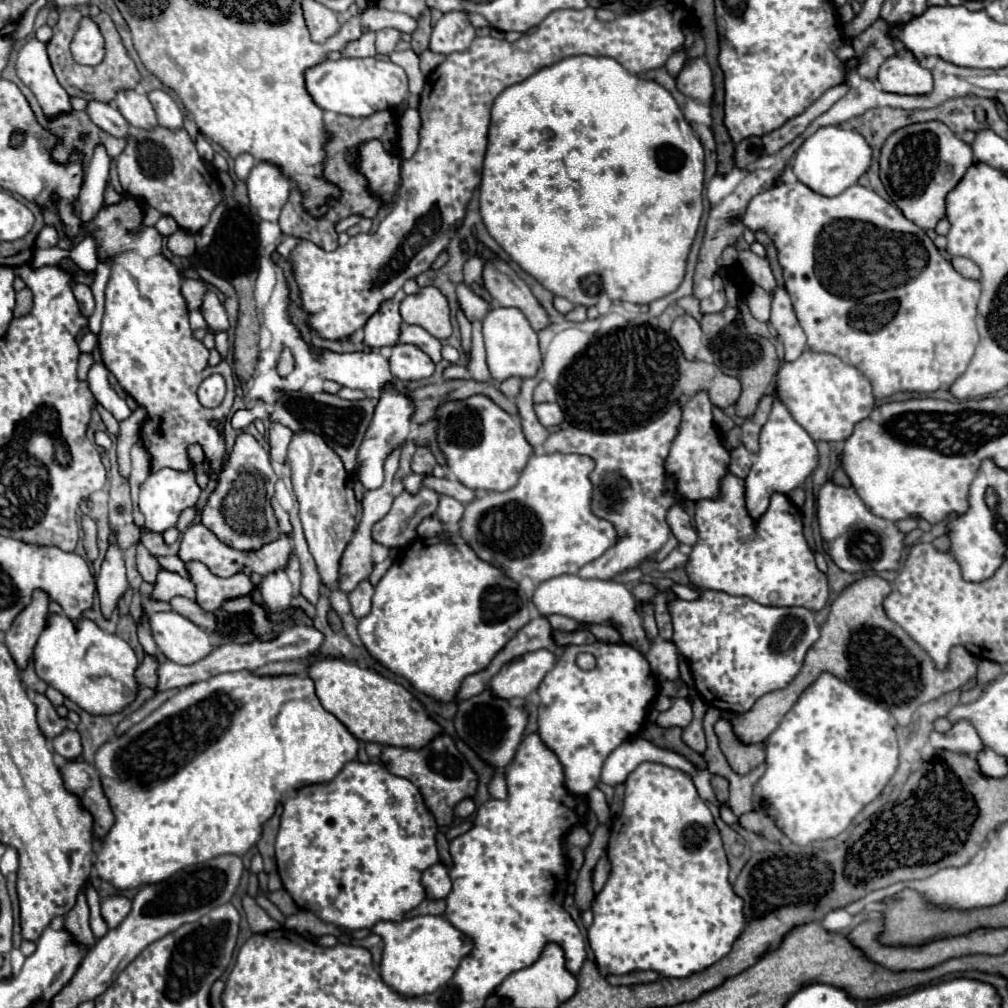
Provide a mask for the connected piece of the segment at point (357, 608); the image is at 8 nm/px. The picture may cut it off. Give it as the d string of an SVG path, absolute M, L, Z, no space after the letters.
M361 581L351 593L349 593L349 601L351 601L351 609L355 613L357 619L365 617L371 611L371 599L373 599L373 585L371 581Z

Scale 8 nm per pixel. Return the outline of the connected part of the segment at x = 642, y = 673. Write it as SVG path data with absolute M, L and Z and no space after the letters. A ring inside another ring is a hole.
M595 641L593 645L565 647L565 653L541 681L537 693L541 697L537 721L541 741L563 765L567 791L585 797L601 781L601 767L611 751L641 731L657 689L649 663L639 651L629 645ZM583 651L597 659L595 669L583 671L577 667L575 659Z

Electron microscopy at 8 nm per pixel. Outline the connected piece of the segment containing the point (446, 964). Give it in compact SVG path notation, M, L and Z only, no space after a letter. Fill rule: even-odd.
M419 915L401 923L381 921L371 931L381 935L385 943L381 959L383 981L405 997L433 993L445 985L455 975L459 963L473 951L473 941L455 929L447 917L439 915Z

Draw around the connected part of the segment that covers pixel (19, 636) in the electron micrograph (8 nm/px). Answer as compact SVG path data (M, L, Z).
M35 593L33 603L13 621L11 629L5 633L5 645L13 655L19 669L25 669L33 657L33 649L41 631L45 629L49 599L45 593Z

